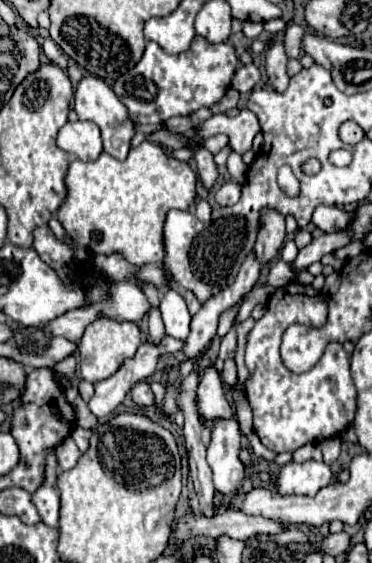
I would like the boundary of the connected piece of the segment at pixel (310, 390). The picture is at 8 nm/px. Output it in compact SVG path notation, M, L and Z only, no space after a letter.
M289 282L283 288L277 288L275 294L267 302L267 312L263 318L255 322L255 326L247 334L247 348L245 348L245 366L249 370L249 378L245 380L245 392L253 408L253 430L261 438L261 442L273 450L273 452L295 452L297 448L305 444L321 444L327 438L341 436L355 414L355 386L349 374L349 354L343 350L339 342L329 342L325 346L325 352L317 366L313 366L309 372L295 374L281 362L279 356L279 344L283 332L291 324L305 324L311 328L321 328L327 322L327 296L319 290L315 290L309 284L297 284Z

